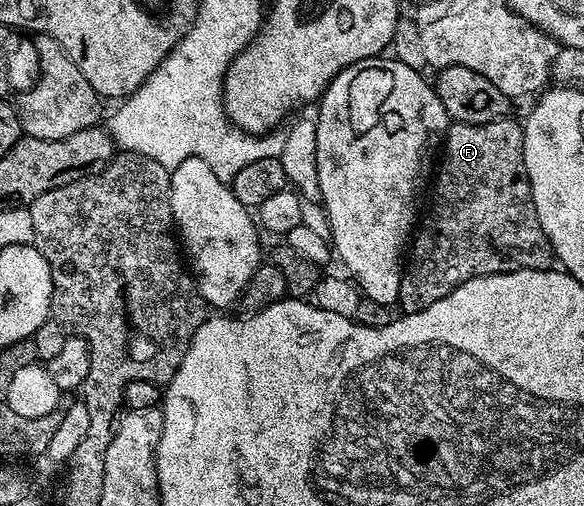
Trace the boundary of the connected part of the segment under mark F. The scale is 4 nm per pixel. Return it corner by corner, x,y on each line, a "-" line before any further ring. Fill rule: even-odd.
512,116
499,118
486,124
452,122
449,125
448,133
443,135
444,159
440,162
440,171
436,174
436,187
432,190
432,211
429,212
428,219
425,220
424,224
422,222
420,226
420,229
422,228
422,246
418,247
413,253
412,251
409,253
405,270
400,276
400,301
398,306
399,309
402,308
401,311
404,314
422,312
426,308
430,308
430,304
442,300
454,288
458,288
471,278
481,278
487,274
505,274
515,270
546,270
553,265
552,246
548,242
546,232
542,232
542,224
538,220
538,212
534,208
532,189
524,163
524,127
519,121
515,122
514,118

